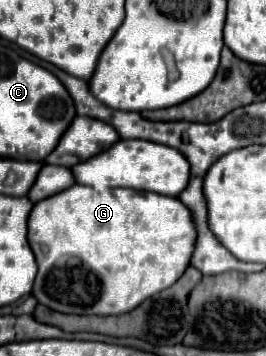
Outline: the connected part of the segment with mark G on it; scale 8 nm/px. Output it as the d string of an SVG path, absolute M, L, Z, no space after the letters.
M73 184L71 188L53 194L41 202L37 202L29 214L29 246L37 258L37 278L33 284L33 296L37 298L39 304L43 306L55 306L53 310L63 312L63 314L99 314L99 316L109 316L109 314L125 314L133 308L137 308L143 300L147 300L149 296L173 286L177 282L177 278L181 276L181 272L185 272L185 268L189 266L191 254L193 254L193 240L195 240L195 226L193 226L193 218L191 212L177 200L177 198L169 198L169 196L161 196L161 194L151 194L151 192L137 192L133 188L111 188L111 186L85 186L85 184Z

